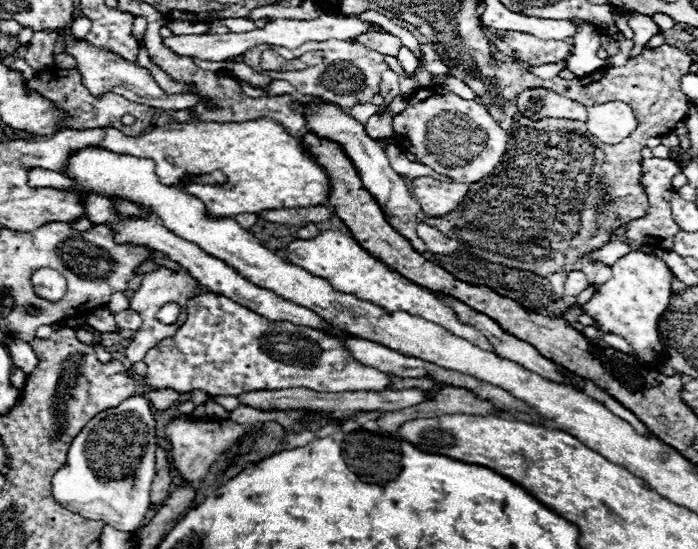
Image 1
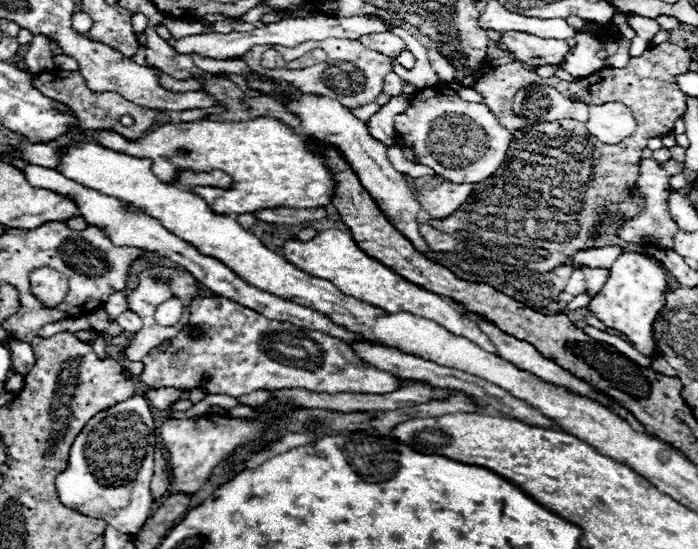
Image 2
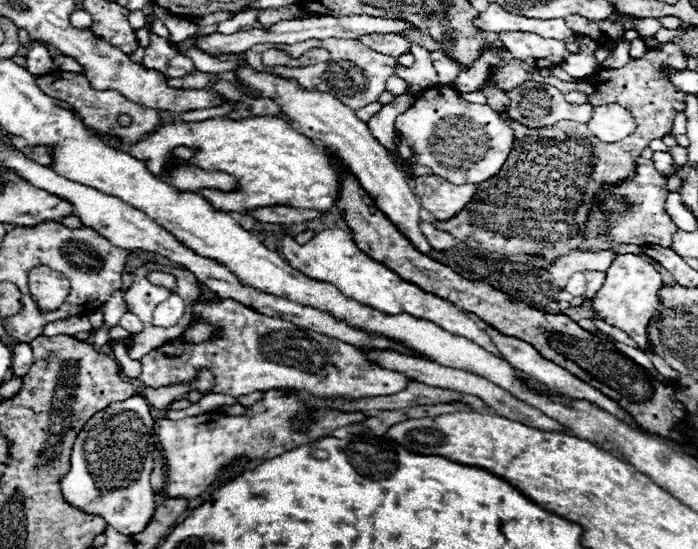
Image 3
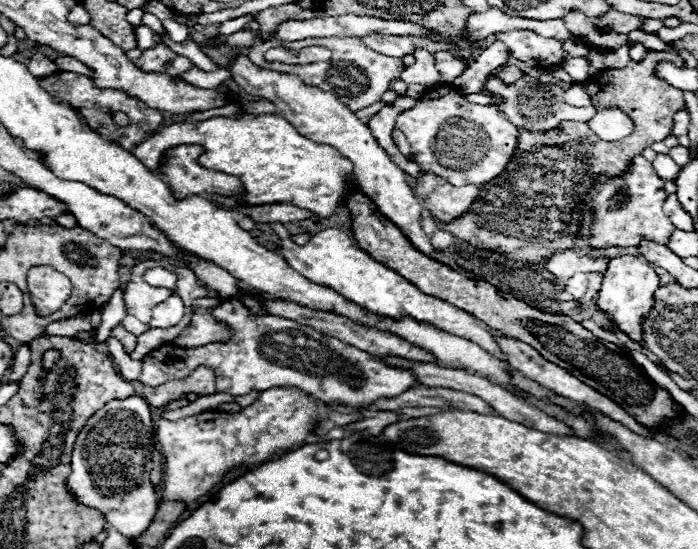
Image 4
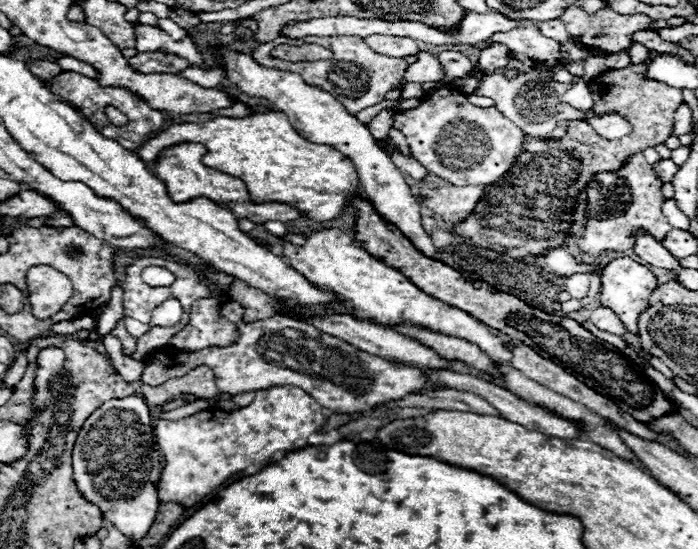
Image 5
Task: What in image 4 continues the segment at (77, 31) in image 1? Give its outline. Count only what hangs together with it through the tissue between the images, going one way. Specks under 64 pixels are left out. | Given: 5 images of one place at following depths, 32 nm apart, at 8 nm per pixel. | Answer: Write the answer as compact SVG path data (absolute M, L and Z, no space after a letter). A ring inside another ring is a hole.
M74 6L72 12L68 14L68 20L70 20L72 24L76 24L76 26L86 26L86 24L90 24L90 16L88 16L88 12L86 12L82 6Z

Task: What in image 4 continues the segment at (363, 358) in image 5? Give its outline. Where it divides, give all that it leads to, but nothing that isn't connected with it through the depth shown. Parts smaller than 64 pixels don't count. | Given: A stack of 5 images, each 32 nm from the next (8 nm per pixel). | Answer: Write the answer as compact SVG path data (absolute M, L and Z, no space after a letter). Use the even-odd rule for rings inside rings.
M220 300L210 312L214 318L230 326L230 340L226 344L216 342L198 348L182 348L172 342L164 344L156 348L156 352L144 356L138 380L156 388L170 380L188 378L198 366L208 366L216 374L216 392L240 396L248 392L264 392L266 388L294 386L332 410L336 406L358 406L374 402L376 398L392 398L418 382L410 372L388 368L368 352L342 340L328 338L314 328L280 316L252 316L238 300Z

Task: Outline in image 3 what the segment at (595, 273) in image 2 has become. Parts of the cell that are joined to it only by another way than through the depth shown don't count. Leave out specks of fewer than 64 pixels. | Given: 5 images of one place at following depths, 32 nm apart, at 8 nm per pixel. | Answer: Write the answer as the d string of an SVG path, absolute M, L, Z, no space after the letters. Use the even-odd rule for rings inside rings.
M586 270L586 278L588 278L588 292L584 294L584 298L586 301L591 301L596 296L596 292L602 288L602 284L606 280L606 272L590 272L590 270Z

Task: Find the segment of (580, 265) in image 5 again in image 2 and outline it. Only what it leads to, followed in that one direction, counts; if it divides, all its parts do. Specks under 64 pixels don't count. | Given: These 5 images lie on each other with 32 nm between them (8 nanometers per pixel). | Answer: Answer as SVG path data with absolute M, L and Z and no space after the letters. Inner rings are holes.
M614 244L614 246L604 246L598 250L588 250L588 252L580 252L574 256L574 264L586 264L592 268L610 268L610 264L614 260L618 260L618 256L624 254L622 246ZM560 266L560 268L556 268L556 270L550 274L550 276L552 276L552 280L550 280L550 282L555 294L559 294L564 291L568 281L568 276L572 274L572 270L574 270L574 268L570 268L570 266Z

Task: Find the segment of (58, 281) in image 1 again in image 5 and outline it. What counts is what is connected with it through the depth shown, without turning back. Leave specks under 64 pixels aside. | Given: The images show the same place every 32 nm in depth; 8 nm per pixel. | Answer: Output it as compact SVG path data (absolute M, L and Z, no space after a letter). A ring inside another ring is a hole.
M32 266L26 274L26 284L36 318L48 318L56 314L72 296L72 284L68 276L50 266Z

